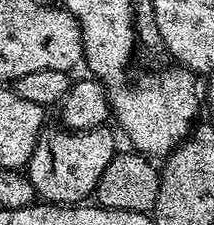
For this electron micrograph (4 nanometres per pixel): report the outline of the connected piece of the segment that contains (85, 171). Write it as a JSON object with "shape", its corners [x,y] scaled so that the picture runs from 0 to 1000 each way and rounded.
{"shape":[[[495,556],[449,578],[206,573],[187,596],[164,671],[126,716],[117,769],[154,818],[168,867],[206,902],[262,916],[388,907],[439,867],[509,711],[547,680],[537,613]]]}

